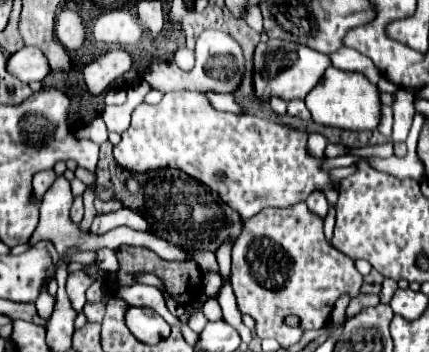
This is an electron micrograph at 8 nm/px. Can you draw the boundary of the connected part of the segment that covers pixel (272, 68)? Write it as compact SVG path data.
M268 39L260 41L254 49L254 69L252 69L252 87L258 99L268 101L272 97L280 97L284 101L304 99L306 93L320 81L326 67L330 67L330 59L320 51L310 47L302 47L292 41Z

